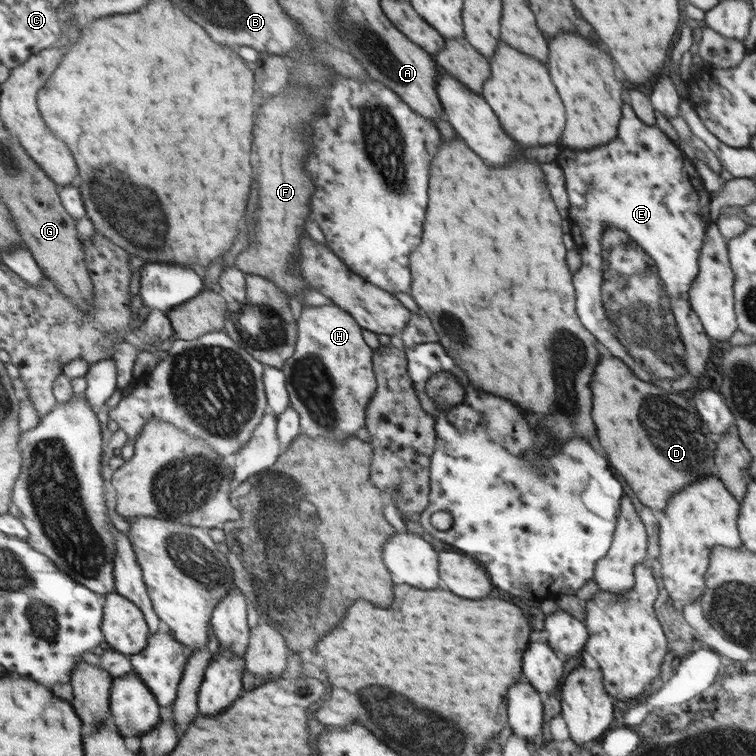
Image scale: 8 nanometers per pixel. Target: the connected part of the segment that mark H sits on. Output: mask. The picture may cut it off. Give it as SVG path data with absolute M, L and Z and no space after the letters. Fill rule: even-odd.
M333 303L321 306L305 306L297 313L297 345L292 358L289 358L284 366L284 371L287 377L287 389L289 390L291 405L297 410L299 415L299 424L301 434L309 435L310 437L329 437L335 440L343 440L347 436L351 436L355 430L359 430L363 426L363 410L367 406L367 402L373 395L375 390L375 377L371 372L371 348L361 340L361 327L348 311L341 310L340 307Z

